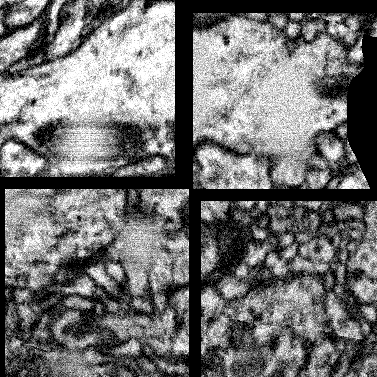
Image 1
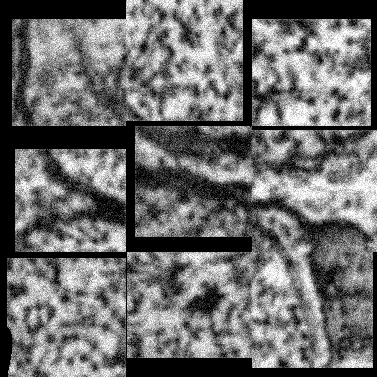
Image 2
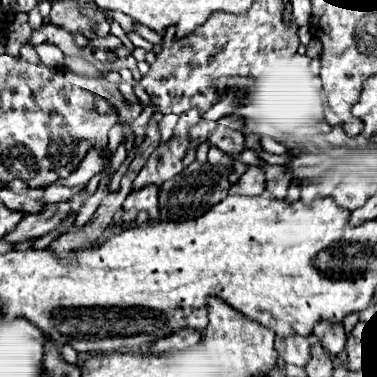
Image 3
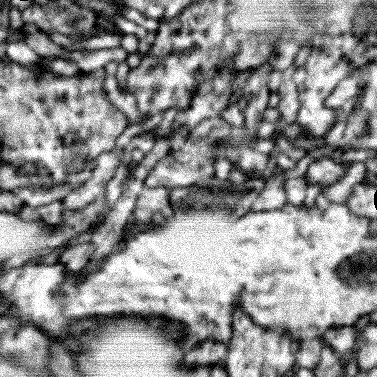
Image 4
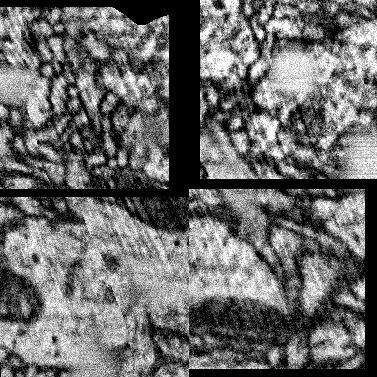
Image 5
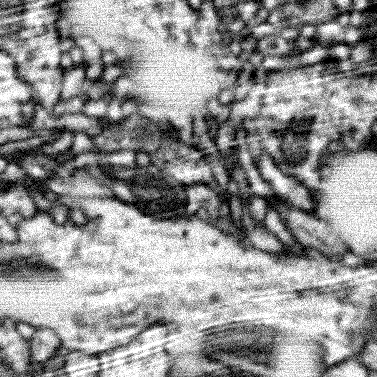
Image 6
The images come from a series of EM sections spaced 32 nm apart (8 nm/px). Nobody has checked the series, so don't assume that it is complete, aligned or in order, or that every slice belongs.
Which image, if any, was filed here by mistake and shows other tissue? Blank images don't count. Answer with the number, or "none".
2

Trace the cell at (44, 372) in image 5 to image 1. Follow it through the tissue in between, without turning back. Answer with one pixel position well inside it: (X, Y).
(327, 144)

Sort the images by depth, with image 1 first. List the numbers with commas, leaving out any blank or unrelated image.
1, 6, 3, 4, 5

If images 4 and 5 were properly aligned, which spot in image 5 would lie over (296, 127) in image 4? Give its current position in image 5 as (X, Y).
(53, 117)

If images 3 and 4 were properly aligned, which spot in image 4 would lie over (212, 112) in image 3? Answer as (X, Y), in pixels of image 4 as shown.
(194, 111)

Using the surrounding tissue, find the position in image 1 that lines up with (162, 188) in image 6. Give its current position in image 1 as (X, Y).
(14, 368)

